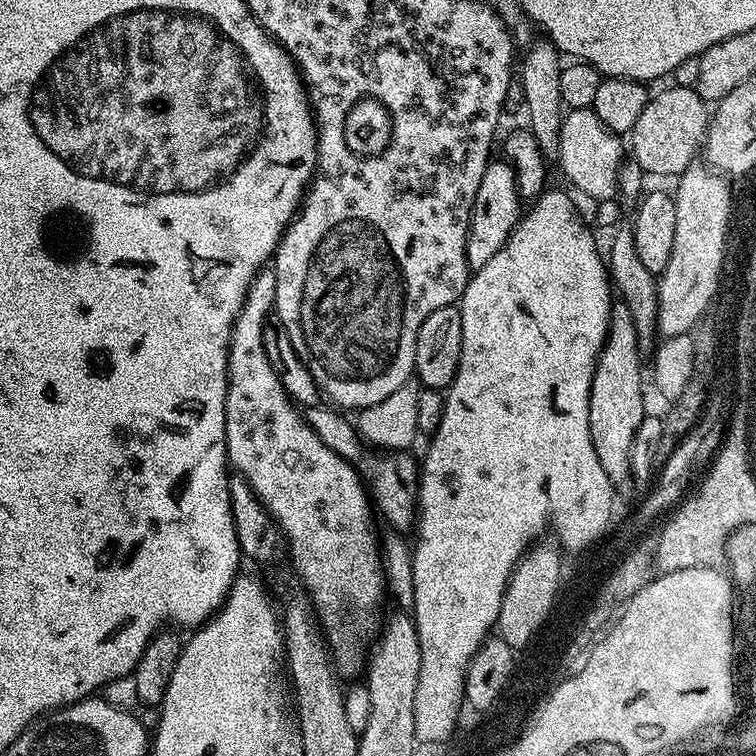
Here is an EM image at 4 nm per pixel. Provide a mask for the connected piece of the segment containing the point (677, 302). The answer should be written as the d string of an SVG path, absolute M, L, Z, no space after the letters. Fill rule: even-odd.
M694 162L675 181L674 199L678 222L674 222L674 246L670 252L670 262L666 264L666 270L659 273L656 281L660 295L657 316L658 332L665 339L689 333L696 320L702 318L702 314L713 307L716 292L719 290L720 271L726 245L729 243L727 242L728 219L732 216L732 200L734 200L733 192L726 190L724 184L721 184L718 179L719 174L707 163Z

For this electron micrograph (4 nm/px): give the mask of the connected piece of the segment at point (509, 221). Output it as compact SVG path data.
M496 159L488 163L486 174L482 174L482 183L478 186L478 194L472 207L466 238L466 258L469 269L472 270L486 266L486 262L490 262L490 258L494 258L494 254L498 254L498 250L508 244L508 235L520 223L522 215L522 197L516 190L516 172L507 160Z

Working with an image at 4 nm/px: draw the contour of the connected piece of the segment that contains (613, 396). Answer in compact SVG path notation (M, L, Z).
M613 303L612 314L608 321L608 336L604 340L604 348L600 351L600 356L596 359L596 369L590 386L588 413L590 414L590 438L594 442L594 454L598 454L598 462L602 462L602 470L606 470L606 478L610 478L614 486L620 486L632 480L630 450L634 446L638 426L642 426L646 415L644 380L640 377L640 357L642 357L642 351L638 336L635 334L634 322L631 321L630 310L624 303Z

